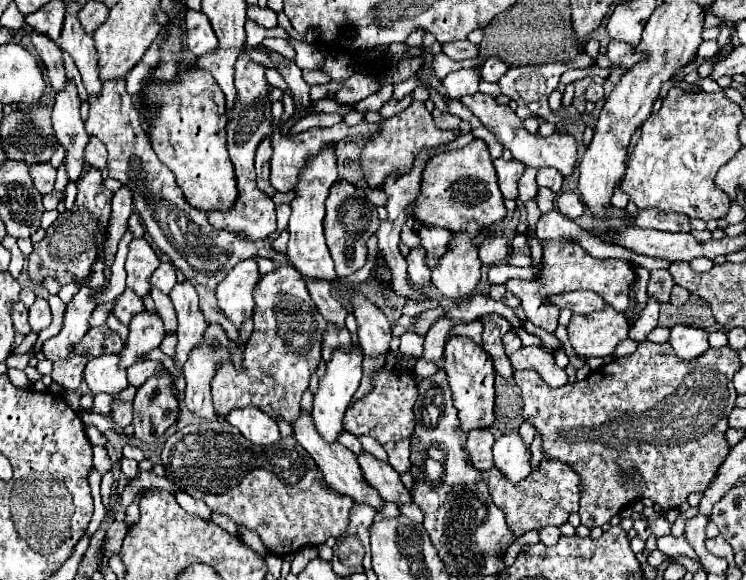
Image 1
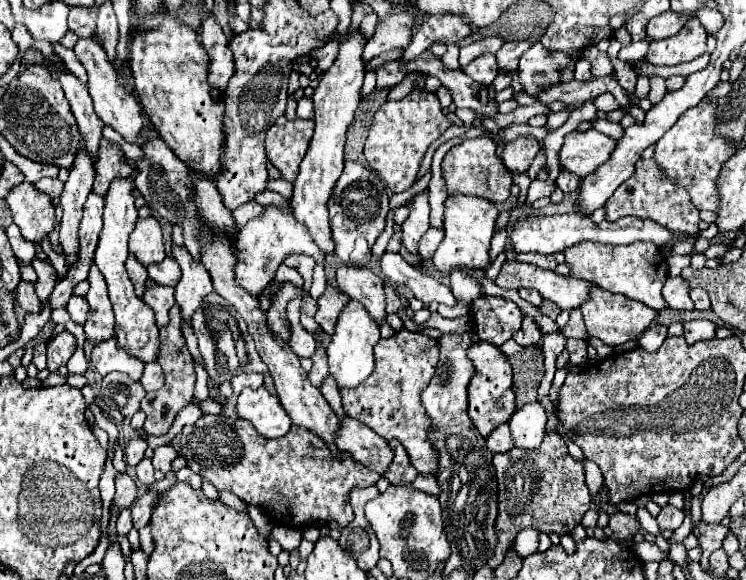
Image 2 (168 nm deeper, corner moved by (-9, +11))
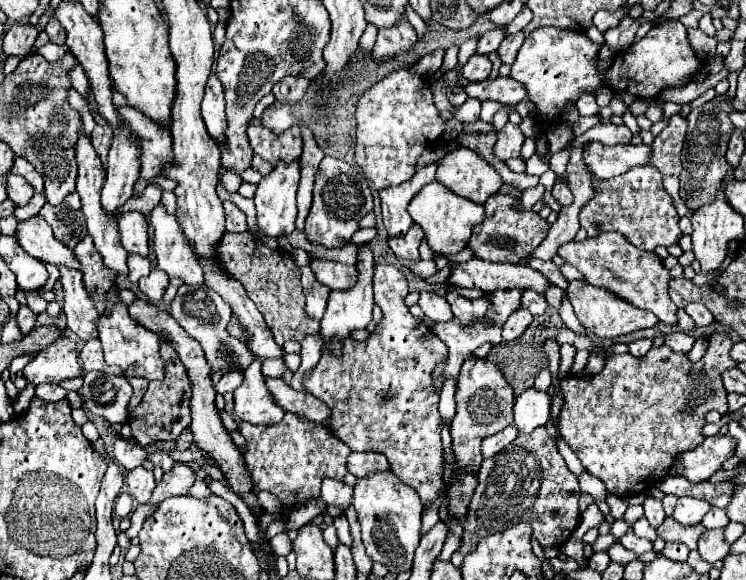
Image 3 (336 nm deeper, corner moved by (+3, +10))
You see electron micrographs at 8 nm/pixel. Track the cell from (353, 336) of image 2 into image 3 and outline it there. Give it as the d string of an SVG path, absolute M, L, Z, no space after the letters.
M358 245L358 255L356 255L356 271L358 271L358 279L354 283L354 287L346 289L346 291L332 291L330 299L328 299L328 307L326 307L326 315L322 317L322 329L320 335L324 337L324 343L334 351L340 353L340 341L344 337L350 335L350 331L354 329L366 329L366 325L372 321L372 311L370 307L374 307L374 295L372 295L372 275L374 275L374 257L370 251L370 245Z

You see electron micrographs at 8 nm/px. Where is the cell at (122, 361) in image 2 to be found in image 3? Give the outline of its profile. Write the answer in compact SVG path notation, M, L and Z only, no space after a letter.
M90 339L86 341L84 349L80 351L80 363L84 367L84 371L104 371L104 373L112 373L112 375L120 375L120 369L106 365L104 357L102 357L102 345L98 339Z

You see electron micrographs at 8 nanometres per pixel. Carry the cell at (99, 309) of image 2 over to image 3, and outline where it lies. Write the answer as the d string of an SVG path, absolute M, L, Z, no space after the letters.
M86 235L76 247L74 247L76 257L80 257L82 263L82 277L84 277L84 285L88 291L96 289L98 295L104 293L104 289L110 289L116 281L116 273L112 273L114 269L108 269L100 257L100 253L96 251L96 247L92 245L92 237Z

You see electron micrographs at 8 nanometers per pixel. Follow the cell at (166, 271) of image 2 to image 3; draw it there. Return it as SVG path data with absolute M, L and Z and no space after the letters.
M128 255L128 279L132 283L138 283L138 279L148 275L150 271L152 271L152 267L150 267L150 261L146 257Z

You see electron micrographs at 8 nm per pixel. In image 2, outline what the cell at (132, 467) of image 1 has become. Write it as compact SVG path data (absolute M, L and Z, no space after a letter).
M144 456L134 470L136 470L136 478L138 478L142 484L148 486L148 484L154 482L154 468L152 468L152 460L150 460L150 458Z

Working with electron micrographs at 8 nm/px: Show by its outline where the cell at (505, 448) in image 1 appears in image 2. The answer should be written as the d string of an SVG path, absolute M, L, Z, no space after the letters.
M540 402L526 404L524 408L512 414L508 424L510 424L510 434L516 448L536 450L540 448L540 442L544 438L544 426L546 426L544 406Z

